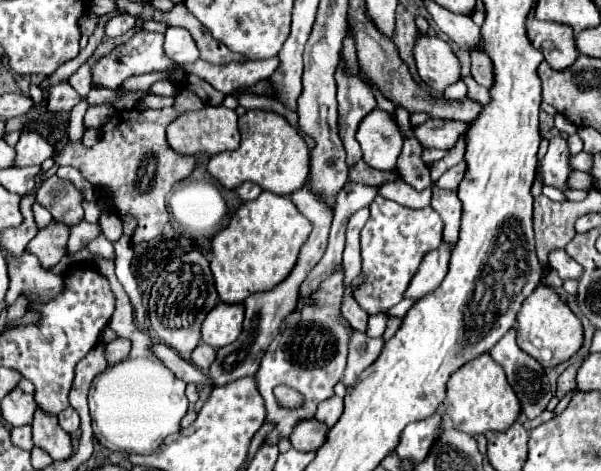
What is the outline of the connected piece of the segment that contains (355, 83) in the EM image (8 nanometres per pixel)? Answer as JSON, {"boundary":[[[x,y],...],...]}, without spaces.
{"boundary":[[[340,54],[338,66],[336,66],[336,86],[338,86],[338,126],[340,126],[340,138],[344,142],[344,148],[348,152],[348,166],[360,160],[360,144],[356,142],[356,130],[358,124],[366,114],[370,114],[376,108],[376,98],[372,94],[372,88],[360,78],[346,72],[346,60]]]}

